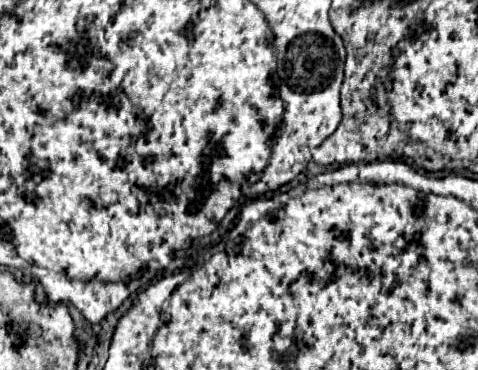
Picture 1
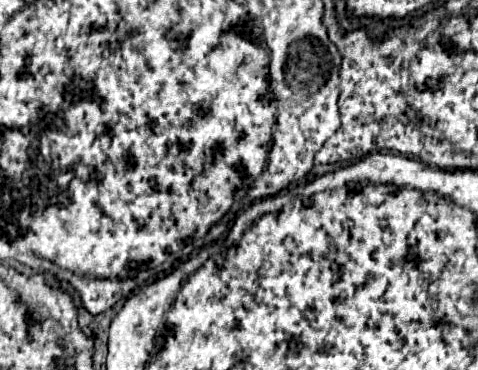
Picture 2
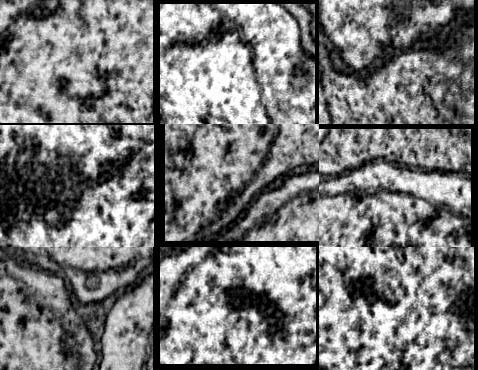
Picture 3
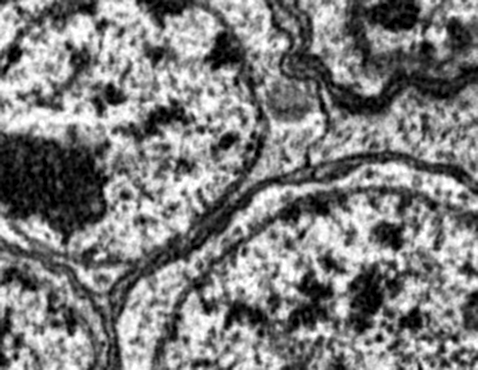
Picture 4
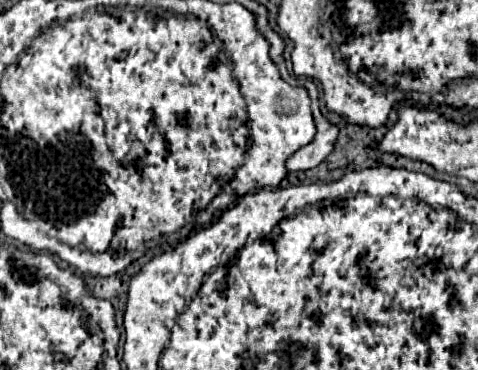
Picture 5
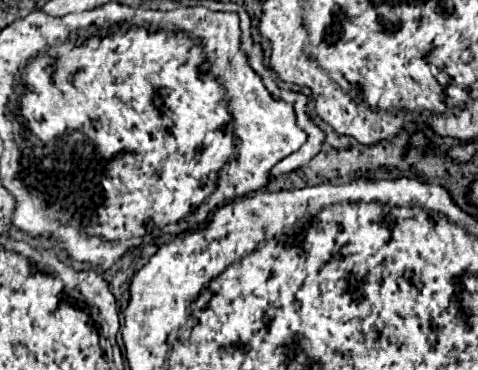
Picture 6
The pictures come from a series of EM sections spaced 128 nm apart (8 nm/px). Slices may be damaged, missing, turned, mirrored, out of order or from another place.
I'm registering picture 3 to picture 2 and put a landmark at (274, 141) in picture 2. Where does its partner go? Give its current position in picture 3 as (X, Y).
(279, 135)

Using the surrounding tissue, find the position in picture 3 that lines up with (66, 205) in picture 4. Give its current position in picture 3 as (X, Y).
(60, 207)

